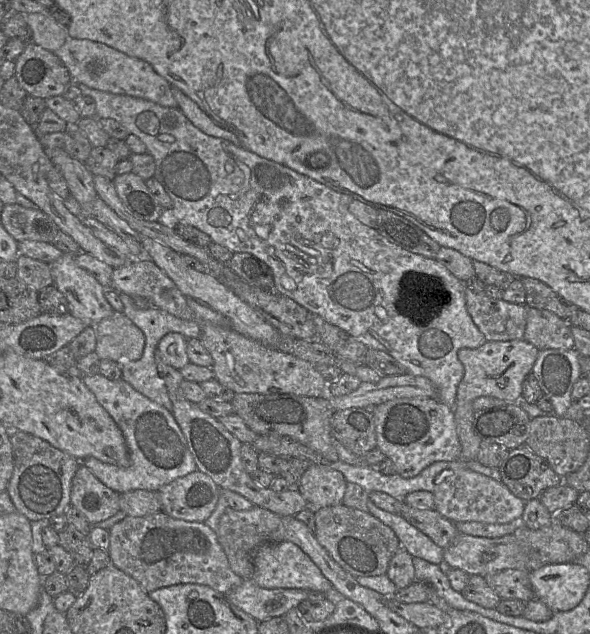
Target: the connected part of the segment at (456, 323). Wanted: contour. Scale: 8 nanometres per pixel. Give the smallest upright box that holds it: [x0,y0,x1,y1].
[79,84,487,411]

